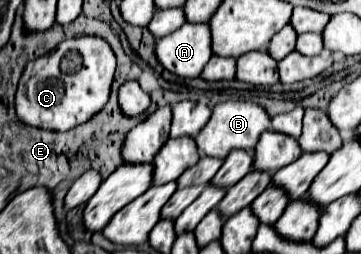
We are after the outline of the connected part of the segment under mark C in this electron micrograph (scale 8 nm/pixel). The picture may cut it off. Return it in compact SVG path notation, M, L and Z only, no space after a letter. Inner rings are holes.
M82 35L70 41L62 41L58 49L52 49L50 53L26 65L16 91L16 113L22 123L32 127L52 129L52 131L74 129L76 125L88 121L94 113L98 113L106 105L114 71L116 71L116 55L106 39L94 35ZM68 51L80 51L84 59L82 69L72 75L62 73L60 69L60 59Z

